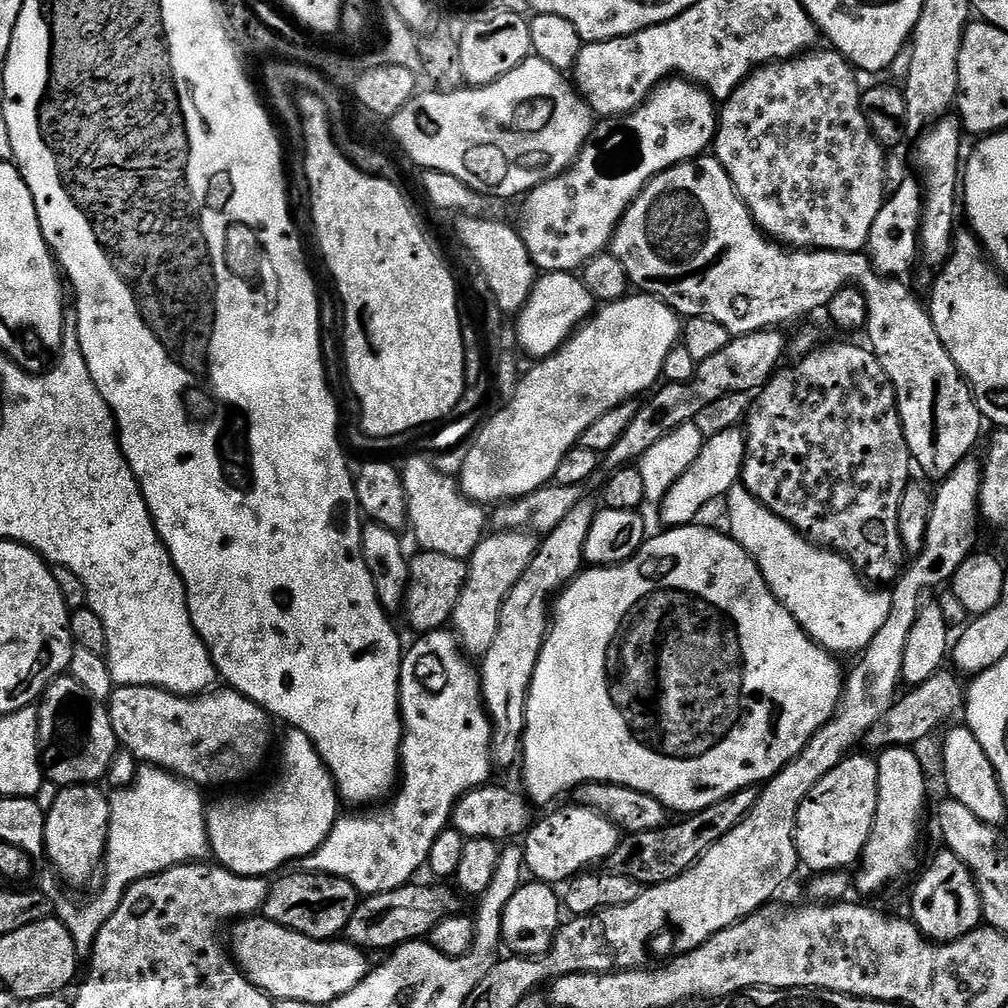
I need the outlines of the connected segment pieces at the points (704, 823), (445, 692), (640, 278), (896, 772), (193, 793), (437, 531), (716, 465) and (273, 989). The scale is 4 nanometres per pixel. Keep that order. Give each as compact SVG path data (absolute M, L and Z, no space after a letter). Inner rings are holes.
M755 787L743 788L710 806L706 806L700 812L693 812L687 818L680 818L677 822L669 823L667 828L650 830L646 834L637 836L628 834L614 851L610 853L606 861L607 871L614 874L622 874L641 886L651 886L670 882L681 876L686 870L690 870L734 826L738 826L754 810L758 792Z
M437 630L423 633L420 640L412 649L403 653L400 661L400 719L404 722L404 739L400 741L400 770L398 780L398 791L395 793L392 805L388 812L384 806L375 810L364 810L361 816L344 816L337 819L336 824L330 830L330 834L322 842L320 848L315 848L310 856L305 856L302 864L305 869L320 872L323 876L337 876L350 886L354 886L361 897L373 896L374 894L386 894L386 890L398 890L402 885L409 883L412 876L419 868L423 869L428 862L430 846L434 846L434 838L442 834L449 827L452 818L452 808L470 790L482 788L489 783L491 772L494 772L492 763L492 722L488 719L488 711L484 708L484 695L480 692L480 674L477 665L462 651L459 640L448 630Z
M705 154L697 156L695 160L687 160L678 166L668 168L664 172L659 172L653 180L648 181L648 185L641 190L636 201L624 211L624 216L620 219L620 224L612 236L610 252L611 255L618 258L618 262L622 262L624 274L627 276L629 285L633 289L663 300L664 303L669 304L681 317L691 318L701 316L702 318L710 318L714 322L722 322L722 326L726 326L726 330L731 332L733 336L745 336L751 332L761 332L767 328L775 329L777 326L784 326L780 324L788 324L791 320L798 319L799 316L808 316L811 312L818 311L819 308L821 311L822 306L828 305L830 298L834 298L834 294L838 294L838 290L853 286L859 288L864 293L864 297L868 303L868 322L866 328L867 331L872 331L870 347L876 355L876 361L880 363L880 372L883 379L890 385L890 391L896 398L896 412L900 416L900 425L904 431L911 463L915 467L917 464L928 476L943 478L956 469L958 462L962 462L968 456L973 455L974 449L972 447L980 440L982 417L972 397L972 389L964 381L964 375L958 370L954 358L950 358L946 346L942 346L942 338L938 338L938 330L934 330L934 322L927 307L923 303L919 304L916 301L915 296L904 285L905 281L900 278L887 278L880 275L872 267L871 259L864 252L827 252L821 248L815 250L789 250L769 240L754 222L751 214L748 213L744 199L734 190L730 178L726 174L726 170L716 161L715 155Z
M885 748L875 757L878 766L878 806L874 826L864 847L864 854L854 872L854 888L864 896L876 896L883 888L900 880L916 864L916 847L920 844L920 823L928 804L924 785L924 768L912 748Z
M144 766L137 771L130 786L117 788L111 793L108 802L110 826L102 865L104 885L100 893L81 904L76 900L59 899L54 904L55 919L61 920L66 930L70 930L77 957L91 957L92 947L102 926L114 914L114 910L118 910L130 886L168 868L203 861L209 855L206 803L200 797L200 792L199 787L162 768Z
M416 456L402 464L404 489L408 499L407 527L425 552L447 554L465 562L471 560L474 550L484 541L490 516L485 505L468 499L460 490L457 477L442 474L431 459Z
M739 427L722 430L722 434L714 434L705 439L698 458L690 465L690 470L674 482L674 486L659 501L660 520L665 529L687 528L692 520L707 504L712 504L716 499L727 497L731 488L741 483L740 472L744 468L744 434Z
M260 914L235 921L230 931L230 952L237 968L273 1001L289 1000L310 1002L313 1006L330 1006L342 998L342 994L350 994L350 990L364 981L370 971L365 949L356 948L340 938L311 940L306 934L286 930Z

